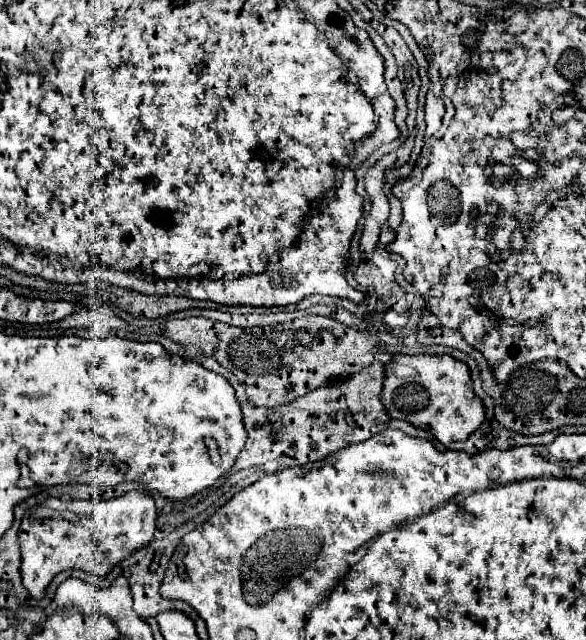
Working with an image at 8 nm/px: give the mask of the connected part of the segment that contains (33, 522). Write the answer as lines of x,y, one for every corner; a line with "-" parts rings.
128,491
122,497
98,503
48,497
42,505
28,509
20,525
24,587
33,598
41,599
50,581
62,571
82,569
96,579
106,577
120,561
154,541
156,515
154,499
142,491

